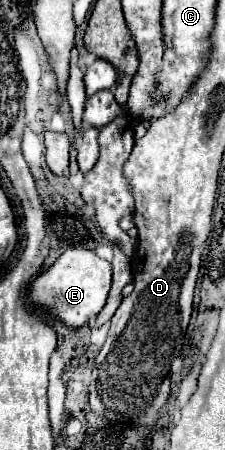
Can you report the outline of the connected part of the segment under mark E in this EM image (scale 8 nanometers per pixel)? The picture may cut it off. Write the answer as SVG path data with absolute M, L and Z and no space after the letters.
M67 248L53 266L43 270L27 288L27 298L31 304L57 318L69 328L85 326L93 316L97 316L107 300L111 288L111 264L99 258L87 248Z

